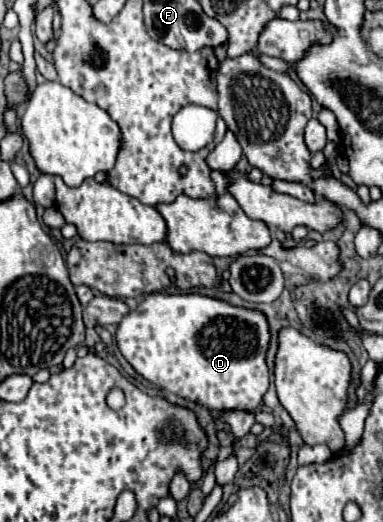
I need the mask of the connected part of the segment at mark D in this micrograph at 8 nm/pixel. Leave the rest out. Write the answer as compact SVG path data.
M152 293L120 321L116 341L124 359L152 385L168 389L192 401L198 399L202 405L214 411L254 411L256 407L260 407L262 397L268 389L268 369L264 355L268 349L270 333L268 321L260 311L234 307L226 301L204 295Z

